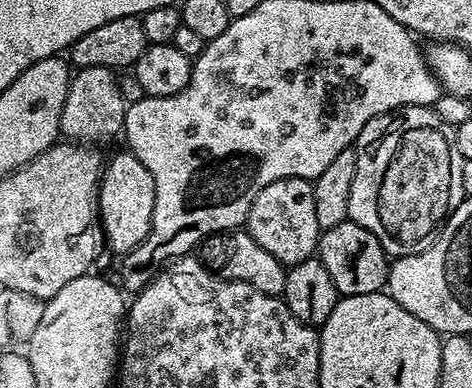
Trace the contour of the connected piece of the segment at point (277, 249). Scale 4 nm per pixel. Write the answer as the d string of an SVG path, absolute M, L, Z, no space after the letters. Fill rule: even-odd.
M282 178L257 192L249 208L245 229L265 252L290 268L316 253L321 233L313 204L313 185L306 178Z

